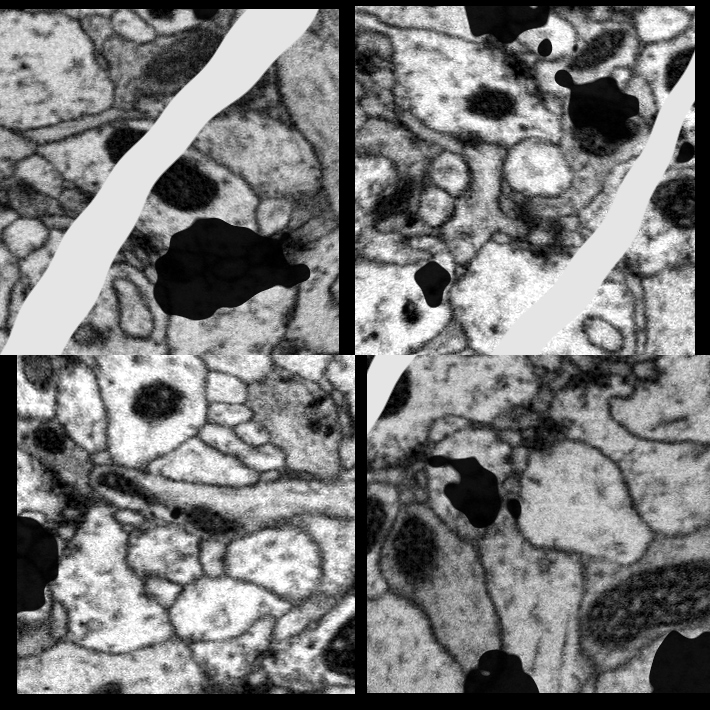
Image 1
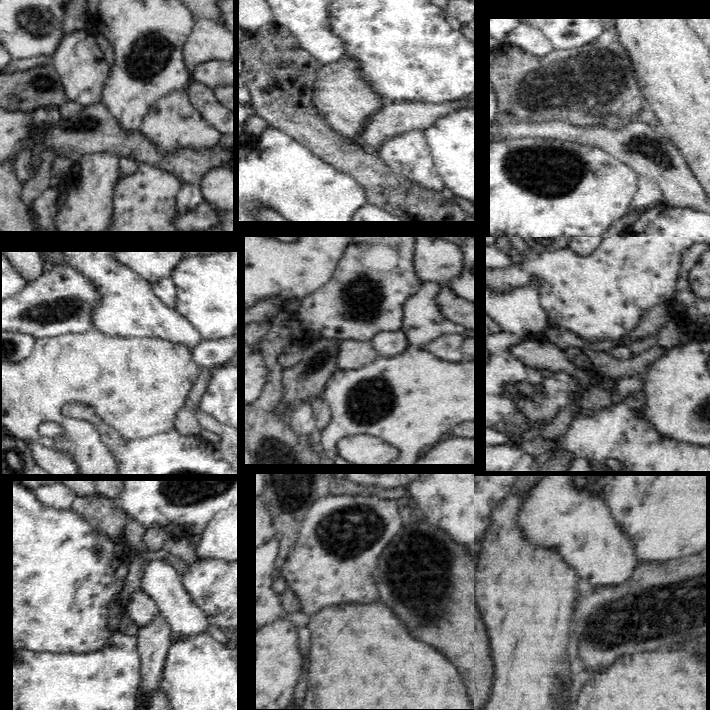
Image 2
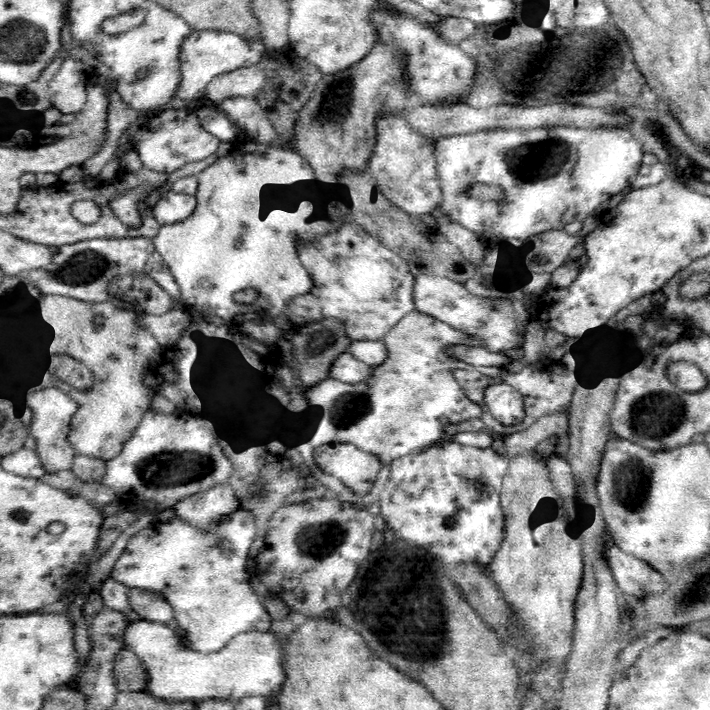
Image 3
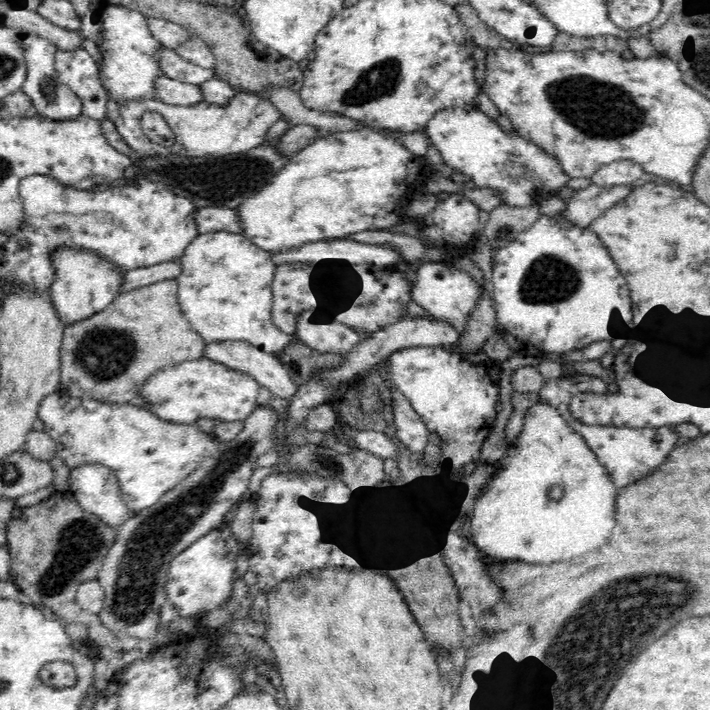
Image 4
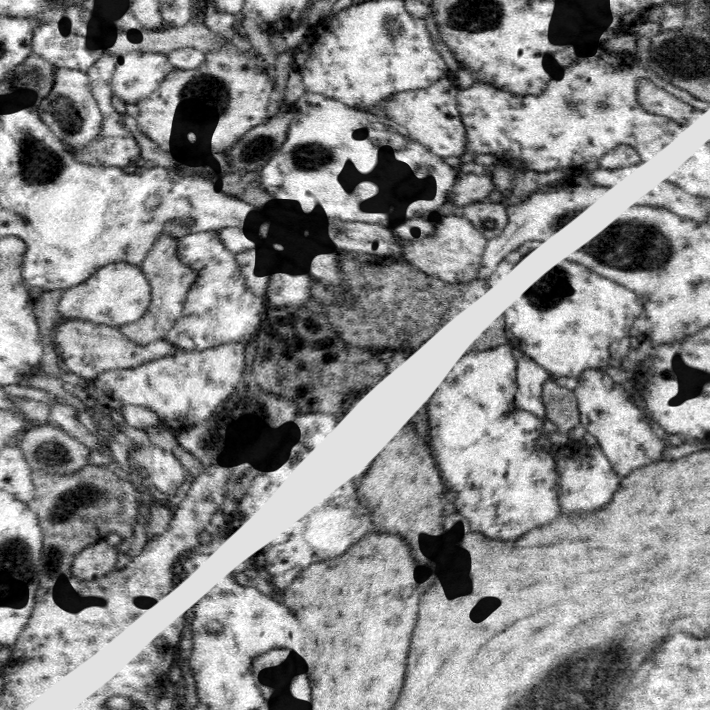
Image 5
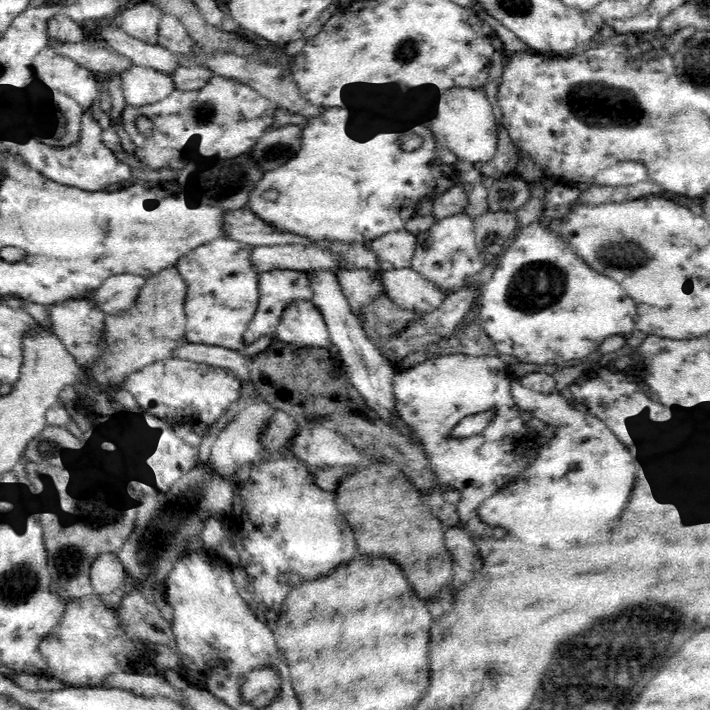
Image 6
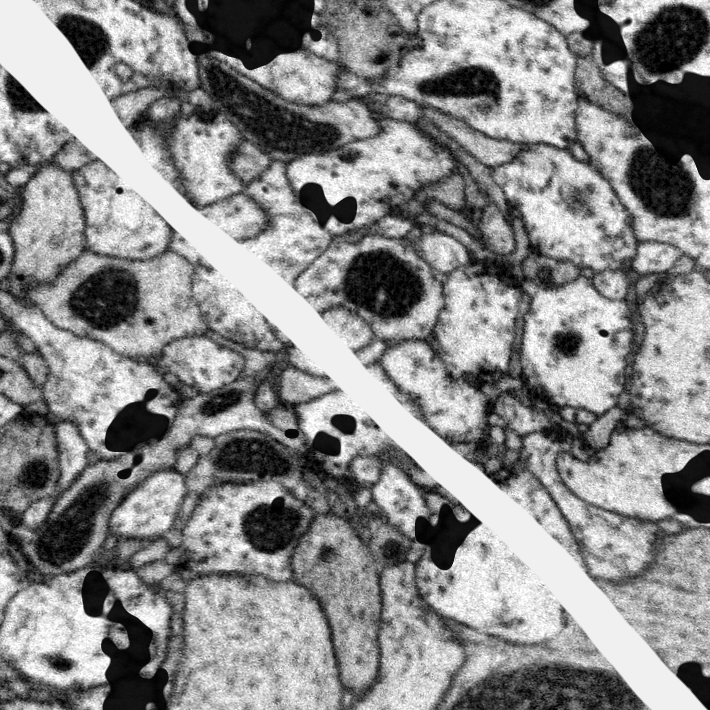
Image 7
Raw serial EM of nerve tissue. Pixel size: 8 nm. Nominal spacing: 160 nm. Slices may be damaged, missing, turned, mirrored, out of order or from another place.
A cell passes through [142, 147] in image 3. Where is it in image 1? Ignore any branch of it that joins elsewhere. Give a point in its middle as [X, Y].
[196, 463]

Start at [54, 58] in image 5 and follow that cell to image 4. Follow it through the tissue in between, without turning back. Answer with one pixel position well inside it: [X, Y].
[77, 68]

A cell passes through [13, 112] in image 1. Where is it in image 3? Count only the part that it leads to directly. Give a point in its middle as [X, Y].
[436, 69]

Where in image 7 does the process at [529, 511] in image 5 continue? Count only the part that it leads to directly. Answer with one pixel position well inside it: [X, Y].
[458, 411]

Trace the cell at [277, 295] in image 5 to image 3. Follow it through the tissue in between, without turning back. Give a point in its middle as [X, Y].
[350, 371]

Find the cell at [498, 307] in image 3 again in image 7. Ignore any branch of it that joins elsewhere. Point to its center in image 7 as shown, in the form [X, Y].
[445, 253]

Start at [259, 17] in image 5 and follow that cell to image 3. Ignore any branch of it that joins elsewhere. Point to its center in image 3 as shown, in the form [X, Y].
[331, 26]

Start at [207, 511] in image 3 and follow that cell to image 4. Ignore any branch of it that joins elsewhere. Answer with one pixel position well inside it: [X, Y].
[201, 573]

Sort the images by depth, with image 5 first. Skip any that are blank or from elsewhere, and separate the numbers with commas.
5, 6, 4, 7, 1, 2, 3

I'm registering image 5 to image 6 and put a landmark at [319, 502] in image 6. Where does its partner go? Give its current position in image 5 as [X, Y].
[348, 508]

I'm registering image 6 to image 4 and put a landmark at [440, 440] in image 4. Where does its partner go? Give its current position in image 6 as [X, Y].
[447, 441]

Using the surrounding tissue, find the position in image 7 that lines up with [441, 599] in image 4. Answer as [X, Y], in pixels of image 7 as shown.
[360, 612]

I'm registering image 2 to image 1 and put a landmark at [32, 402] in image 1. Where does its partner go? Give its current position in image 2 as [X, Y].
[36, 58]

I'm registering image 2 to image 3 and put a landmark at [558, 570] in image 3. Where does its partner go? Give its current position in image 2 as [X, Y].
[554, 571]

